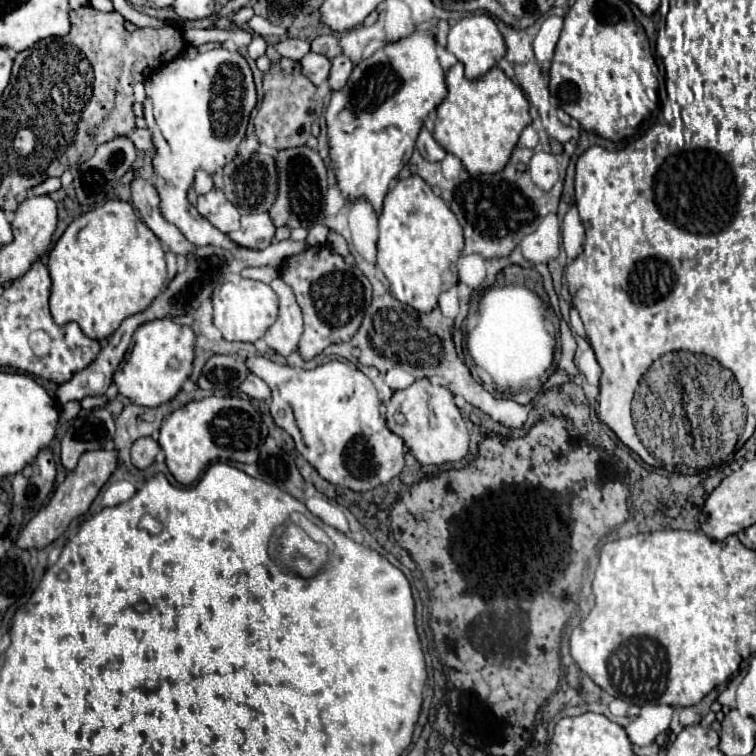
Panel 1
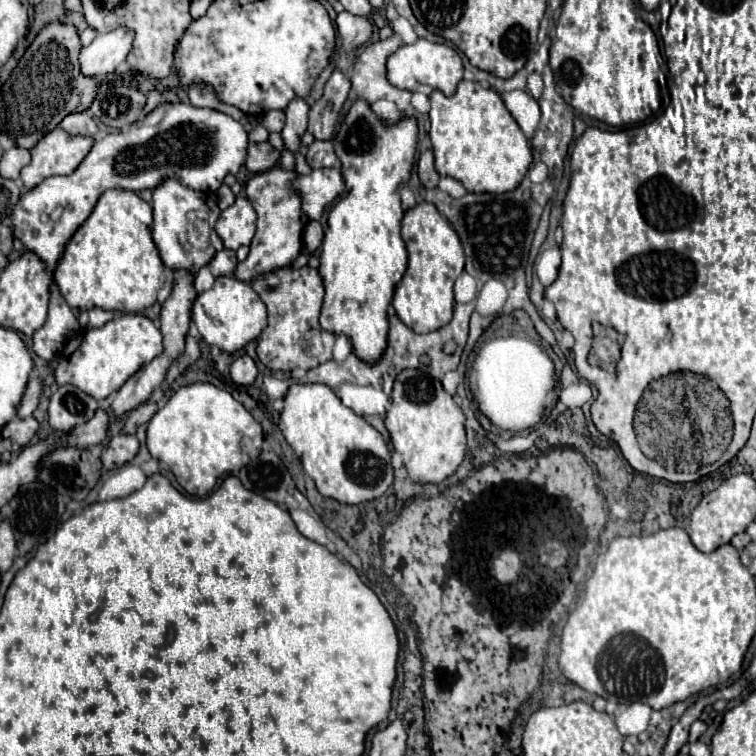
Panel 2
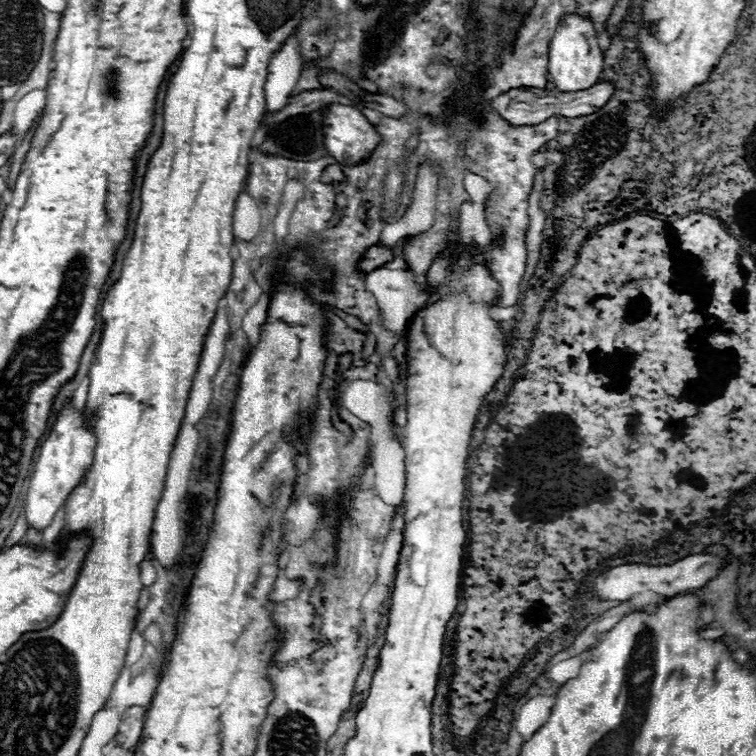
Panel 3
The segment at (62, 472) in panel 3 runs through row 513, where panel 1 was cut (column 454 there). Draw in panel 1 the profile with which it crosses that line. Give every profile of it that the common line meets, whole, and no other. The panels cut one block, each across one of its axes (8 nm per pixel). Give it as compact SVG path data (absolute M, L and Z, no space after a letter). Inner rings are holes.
M474 14L474 16L466 16L466 18L458 20L448 32L446 50L452 52L464 64L466 78L470 78L470 80L486 74L486 70L494 68L500 62L500 58L506 54L502 34L498 32L496 22L486 14Z

